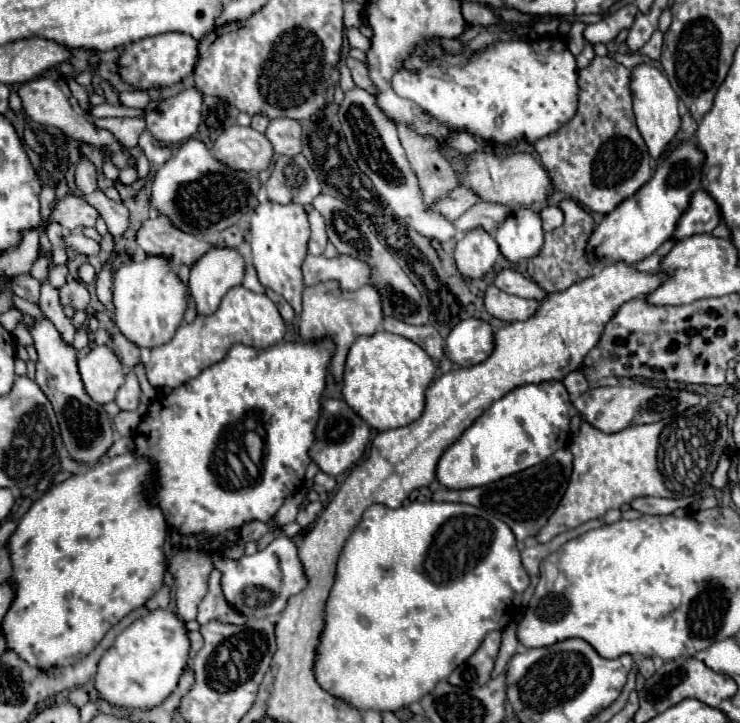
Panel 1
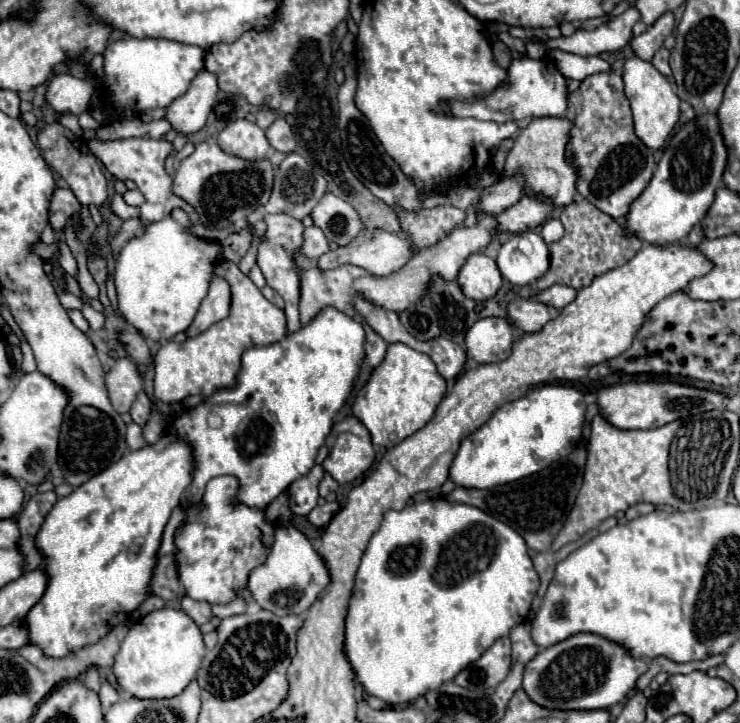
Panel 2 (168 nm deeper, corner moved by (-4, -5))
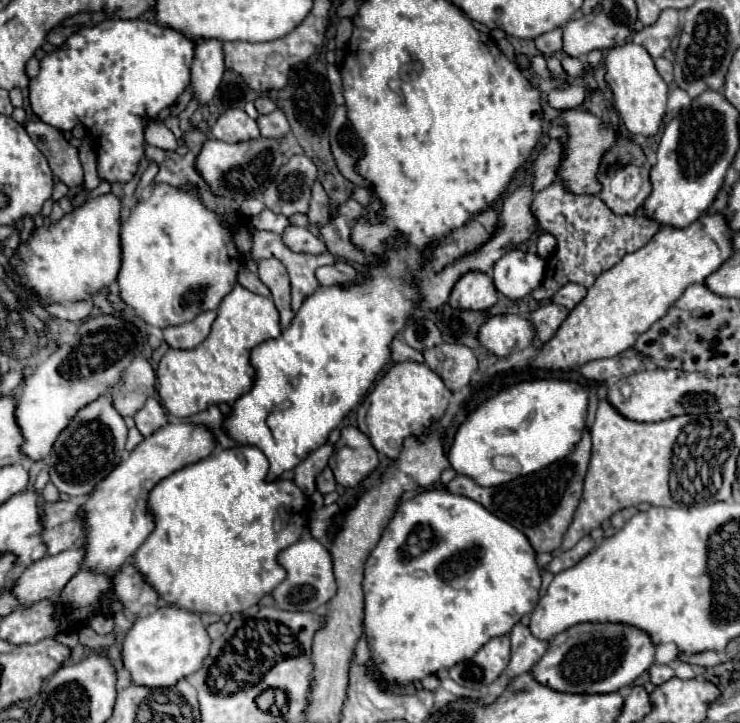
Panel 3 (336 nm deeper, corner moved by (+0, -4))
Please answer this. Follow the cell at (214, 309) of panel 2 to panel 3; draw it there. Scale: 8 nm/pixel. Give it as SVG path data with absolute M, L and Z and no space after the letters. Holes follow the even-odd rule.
M204 311L196 319L164 329L164 343L172 349L194 349L200 345L216 319L216 311Z

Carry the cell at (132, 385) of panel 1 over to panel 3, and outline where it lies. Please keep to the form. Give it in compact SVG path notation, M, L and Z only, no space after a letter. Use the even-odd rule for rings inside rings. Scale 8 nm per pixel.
M148 399L146 405L134 415L134 421L136 421L136 427L138 431L144 435L144 437L150 437L156 429L164 427L168 423L168 417L166 417L166 411L164 407L160 405L158 399Z

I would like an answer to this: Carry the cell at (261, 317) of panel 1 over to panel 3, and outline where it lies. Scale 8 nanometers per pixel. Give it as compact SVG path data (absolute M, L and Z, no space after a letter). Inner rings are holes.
M236 283L232 293L228 293L220 303L210 335L196 349L168 349L160 359L156 371L158 393L168 413L176 419L186 419L210 405L234 403L240 399L254 385L256 371L250 363L250 351L262 341L276 339L278 335L280 321L272 299L256 295Z

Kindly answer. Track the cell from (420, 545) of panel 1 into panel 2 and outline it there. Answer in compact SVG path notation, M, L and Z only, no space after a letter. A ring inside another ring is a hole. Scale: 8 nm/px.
M434 498L434 500L426 500L426 502L408 504L400 512L396 512L396 510L384 512L380 528L372 534L372 538L370 538L370 542L362 554L362 562L360 562L358 572L356 572L354 590L352 590L352 598L350 598L348 614L346 614L344 654L352 666L352 672L356 674L356 682L362 684L362 688L368 696L376 696L390 706L412 702L418 696L424 696L428 690L440 688L440 684L454 680L454 676L460 670L464 670L464 666L476 662L476 658L480 658L480 654L484 654L484 650L488 646L492 646L492 642L496 638L508 636L510 630L526 618L530 604L532 604L532 598L538 592L538 586L540 586L540 580L538 580L538 574L536 574L532 560L528 556L524 538L518 536L510 526L502 524L500 520L492 518L490 514L486 514L474 506L448 502L444 498Z

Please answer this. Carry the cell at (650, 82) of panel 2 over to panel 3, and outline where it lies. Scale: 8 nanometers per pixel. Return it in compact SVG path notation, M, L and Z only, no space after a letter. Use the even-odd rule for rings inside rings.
M624 43L618 47L612 47L608 55L604 57L606 65L606 83L614 95L614 105L622 115L622 121L626 129L634 135L654 135L662 123L664 111L666 111L666 93L668 87L654 69L654 61L648 55L648 51L642 45L636 43Z

